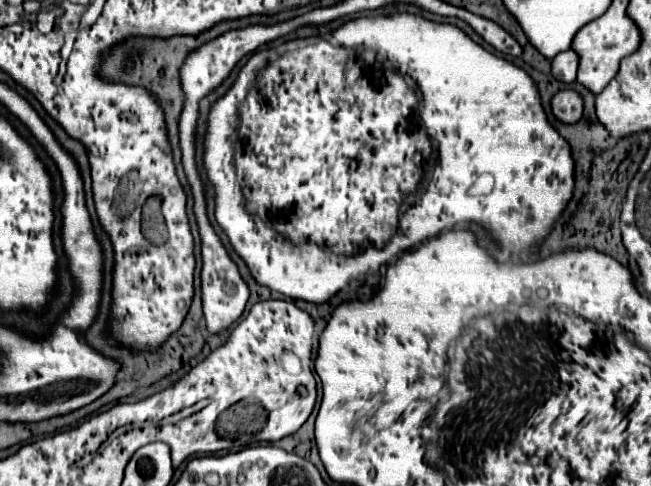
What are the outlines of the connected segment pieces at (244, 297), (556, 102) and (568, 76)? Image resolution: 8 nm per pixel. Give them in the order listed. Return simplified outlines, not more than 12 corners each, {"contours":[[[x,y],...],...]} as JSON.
{"contours":[[[228,256],[204,258],[208,332],[234,324],[250,288]],[[574,90],[552,98],[552,114],[564,124],[582,118],[582,98]],[[572,50],[552,60],[552,76],[574,82],[578,56]]]}

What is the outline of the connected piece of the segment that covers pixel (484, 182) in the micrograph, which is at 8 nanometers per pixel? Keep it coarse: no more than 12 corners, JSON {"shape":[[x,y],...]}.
{"shape":[[480,174],[468,188],[468,196],[488,196],[494,190],[494,176]]}

